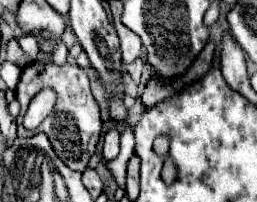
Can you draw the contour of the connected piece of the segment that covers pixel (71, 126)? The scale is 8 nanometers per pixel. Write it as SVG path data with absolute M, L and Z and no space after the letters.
M34 61L30 65L26 65L22 69L18 87L16 87L16 99L20 103L20 115L16 117L18 121L18 137L30 137L32 131L24 129L22 125L22 117L28 109L30 99L44 87L52 87L58 93L58 101L54 111L50 113L50 117L34 131L44 131L56 151L56 155L74 171L84 171L88 167L88 159L92 157L100 131L102 131L102 119L100 119L100 107L96 103L96 99L92 97L90 91L90 81L88 75L78 67L78 65L58 65L58 63L42 63L42 61Z

